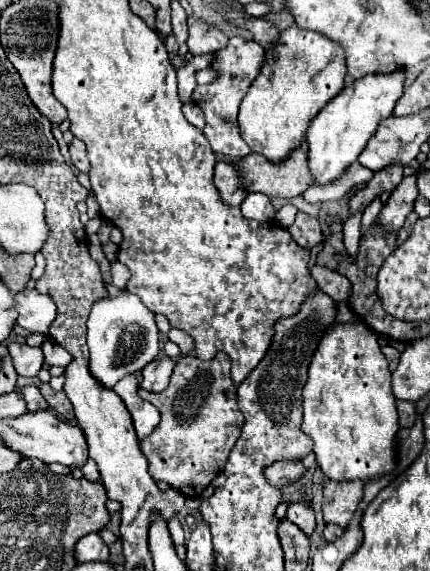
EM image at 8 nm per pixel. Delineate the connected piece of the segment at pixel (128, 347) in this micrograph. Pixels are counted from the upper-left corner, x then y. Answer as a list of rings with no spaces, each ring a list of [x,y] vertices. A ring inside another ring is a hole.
[[[124,291],[120,297],[108,297],[92,305],[88,317],[90,373],[102,385],[112,389],[124,375],[142,371],[158,355],[158,327],[154,313],[134,295]]]

